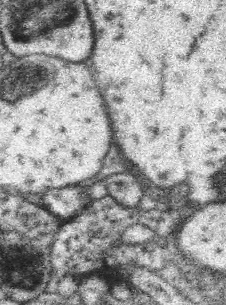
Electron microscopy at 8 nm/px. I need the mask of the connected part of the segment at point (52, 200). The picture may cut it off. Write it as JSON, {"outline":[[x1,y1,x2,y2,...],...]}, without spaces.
{"outline":[[83,182,79,185,67,186,47,192,43,196,40,205,46,208,53,215,57,215,61,220,68,220,77,214,93,213,93,197,87,193,88,183]]}

